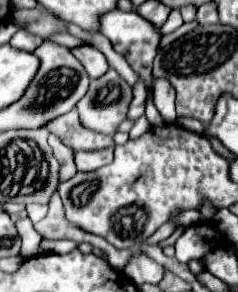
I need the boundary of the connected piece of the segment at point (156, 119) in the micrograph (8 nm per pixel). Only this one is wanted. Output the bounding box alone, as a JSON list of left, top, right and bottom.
[146,87,164,125]

